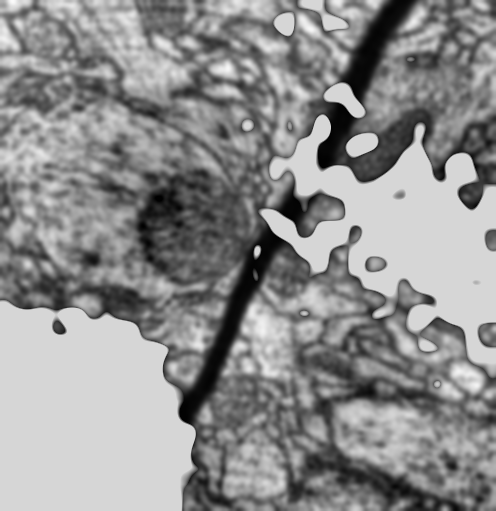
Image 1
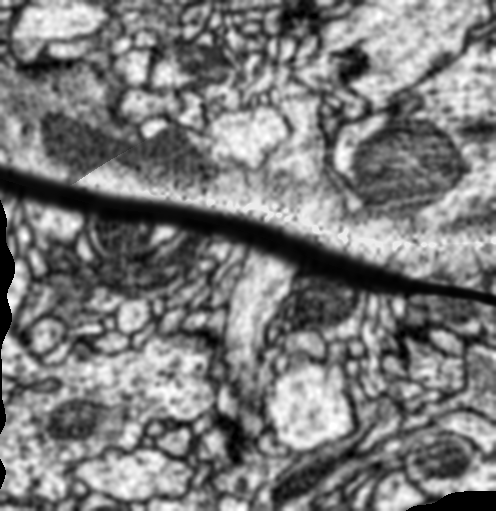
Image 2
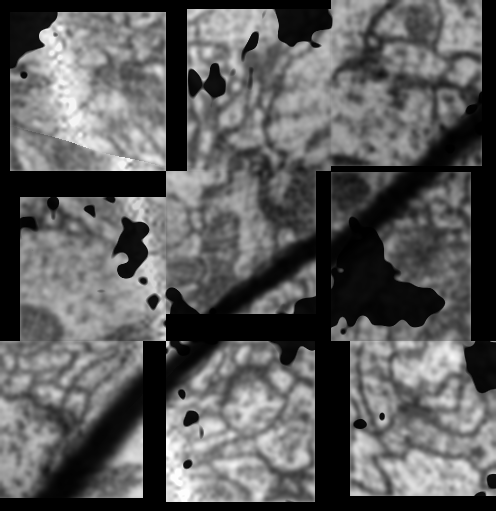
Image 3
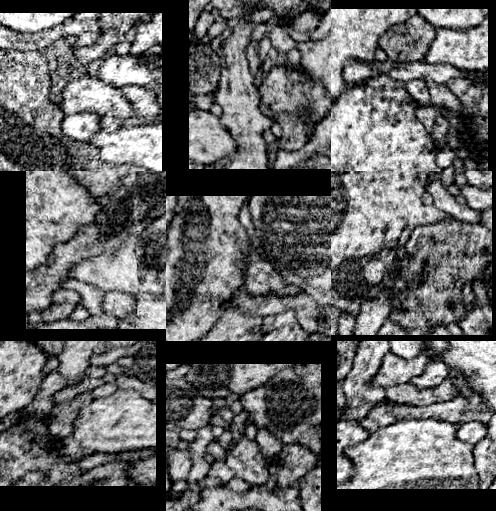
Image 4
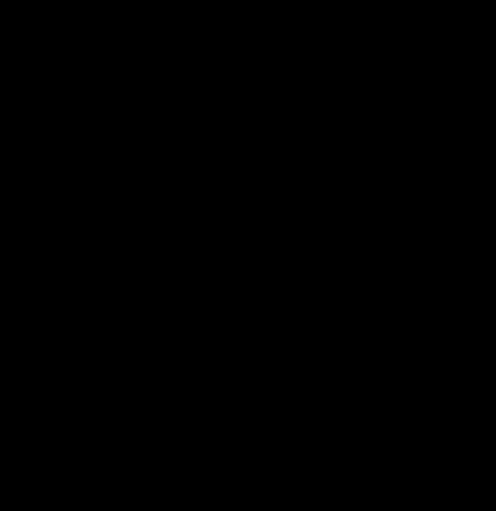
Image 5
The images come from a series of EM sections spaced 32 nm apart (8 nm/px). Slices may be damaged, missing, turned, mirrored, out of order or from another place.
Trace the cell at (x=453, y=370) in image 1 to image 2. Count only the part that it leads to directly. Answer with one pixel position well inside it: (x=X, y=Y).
(x=133, y=316)

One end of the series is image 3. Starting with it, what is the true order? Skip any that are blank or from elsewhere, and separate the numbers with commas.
3, 2, 4, 1

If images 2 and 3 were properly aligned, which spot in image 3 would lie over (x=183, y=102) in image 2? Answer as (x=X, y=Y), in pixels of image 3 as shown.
(x=133, y=134)

